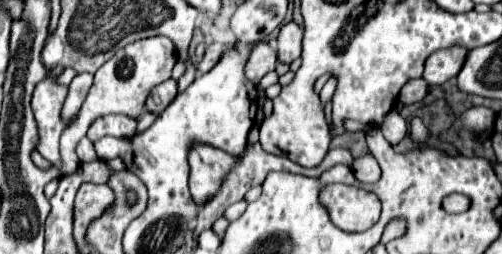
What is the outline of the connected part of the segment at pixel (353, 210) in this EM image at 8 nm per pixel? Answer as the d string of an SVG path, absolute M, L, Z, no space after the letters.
M325 186L321 200L329 208L335 226L349 232L363 232L379 220L379 200L361 188L351 186Z

